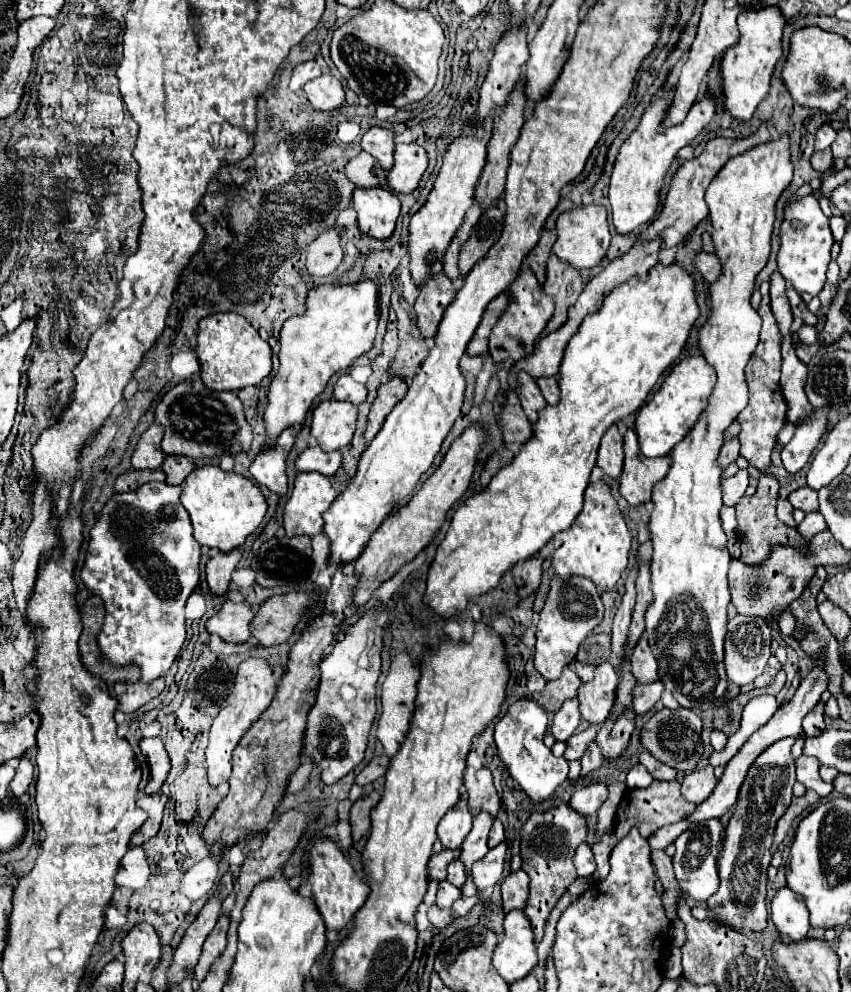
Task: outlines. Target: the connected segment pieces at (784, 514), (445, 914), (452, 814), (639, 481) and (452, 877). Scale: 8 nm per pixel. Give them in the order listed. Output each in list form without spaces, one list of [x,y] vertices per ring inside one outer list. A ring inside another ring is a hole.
[[[779,499],[777,501],[777,517],[789,525],[789,527],[795,527],[795,519],[793,519],[793,505],[787,501],[787,499]]]
[[[435,905],[429,909],[429,921],[433,923],[433,927],[437,927],[437,929],[445,929],[447,925],[451,925],[453,923],[453,919],[455,919],[455,913],[449,909],[449,911],[441,911],[441,909],[437,909]]]
[[[459,801],[449,813],[445,813],[445,817],[437,827],[441,845],[445,849],[457,849],[463,837],[467,837],[467,833],[471,831],[471,821],[473,821],[473,815],[469,813],[467,803]]]
[[[633,429],[625,433],[625,467],[619,477],[619,491],[629,505],[641,505],[649,501],[655,483],[659,483],[667,475],[669,467],[669,455],[659,459],[643,457],[637,433]]]
[[[451,861],[449,867],[447,867],[447,881],[455,887],[461,887],[463,881],[465,881],[465,871],[463,871],[463,865],[459,865],[459,861]]]

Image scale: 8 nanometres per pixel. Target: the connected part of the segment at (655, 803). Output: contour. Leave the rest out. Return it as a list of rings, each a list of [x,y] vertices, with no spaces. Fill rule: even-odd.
[[[653,781],[649,787],[645,789],[627,789],[617,815],[615,815],[615,837],[617,843],[633,829],[637,827],[641,831],[641,837],[651,837],[657,829],[677,823],[681,819],[685,819],[687,815],[691,815],[695,811],[695,805],[691,805],[689,801],[685,801],[681,797],[681,783],[679,781]]]

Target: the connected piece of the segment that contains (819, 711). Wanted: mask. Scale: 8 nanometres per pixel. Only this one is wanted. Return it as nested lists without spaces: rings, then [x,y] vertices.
[[[817,703],[815,709],[809,711],[809,715],[803,719],[803,731],[805,735],[813,737],[813,735],[819,735],[823,733],[827,727],[825,727],[825,703]]]

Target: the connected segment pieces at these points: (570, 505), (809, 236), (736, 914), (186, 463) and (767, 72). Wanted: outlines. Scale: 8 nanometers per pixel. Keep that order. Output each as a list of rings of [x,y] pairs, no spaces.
[[[657,263],[645,281],[631,277],[627,283],[615,287],[603,301],[601,309],[583,321],[565,349],[559,381],[559,405],[543,409],[539,421],[533,425],[531,441],[525,443],[513,463],[503,467],[483,493],[467,499],[455,511],[451,527],[437,547],[437,555],[427,577],[425,601],[435,609],[435,613],[451,617],[453,613],[463,611],[471,597],[491,591],[511,565],[535,555],[555,533],[565,531],[575,521],[583,507],[583,493],[589,485],[591,469],[595,467],[601,437],[613,423],[635,415],[643,407],[659,375],[683,351],[697,319],[699,305],[693,275],[677,263]]]
[[[813,195],[803,197],[785,209],[785,219],[781,225],[781,249],[777,253],[779,273],[799,291],[817,295],[825,285],[825,271],[831,263],[831,229],[829,219],[821,211]]]
[[[785,737],[759,755],[759,761],[751,765],[739,789],[739,799],[725,823],[721,851],[717,857],[721,883],[717,893],[707,899],[707,905],[715,913],[711,921],[727,925],[747,937],[761,933],[767,925],[767,869],[771,863],[771,845],[777,821],[787,811],[793,797],[791,787],[795,783],[795,761],[791,757],[791,745],[797,738]]]
[[[199,379],[171,387],[157,405],[155,421],[165,429],[161,449],[169,457],[165,457],[161,469],[167,473],[169,485],[181,485],[185,481],[185,477],[195,469],[195,463],[191,459],[219,461],[223,455],[247,453],[251,449],[253,433],[245,421],[239,397],[231,391],[211,391]]]
[[[765,7],[765,9],[747,9],[737,19],[739,27],[739,41],[729,51],[725,51],[725,57],[721,61],[721,75],[723,75],[723,103],[725,109],[741,121],[747,121],[753,117],[757,105],[767,97],[769,83],[773,69],[777,61],[783,57],[783,29],[787,25],[785,15],[779,7]]]

